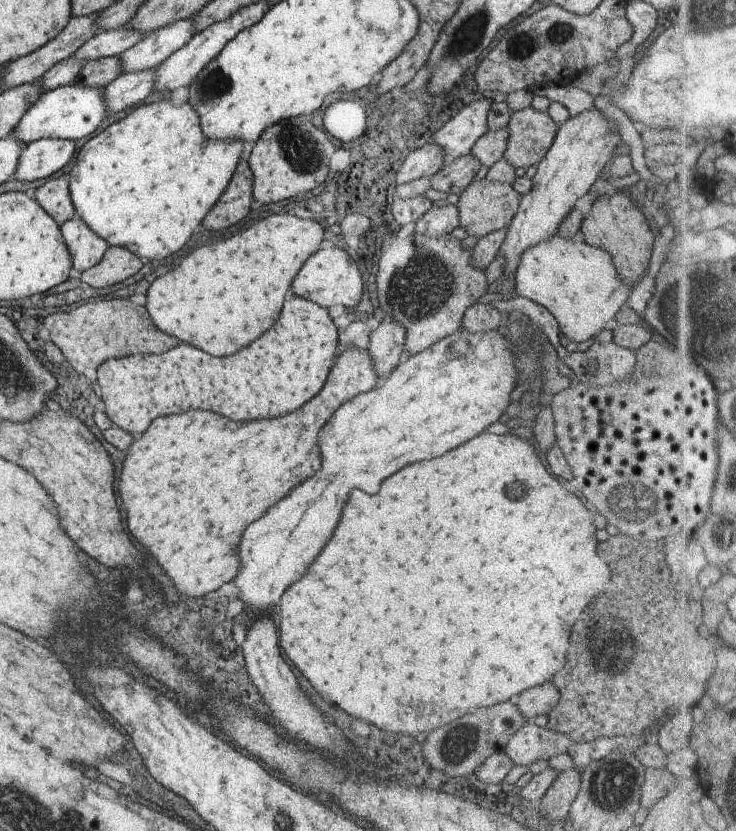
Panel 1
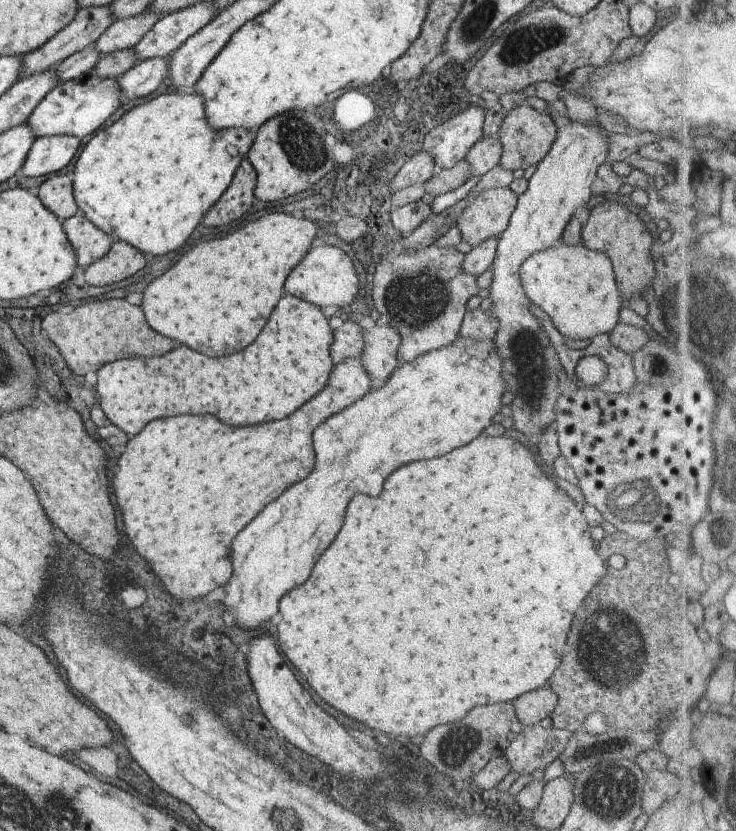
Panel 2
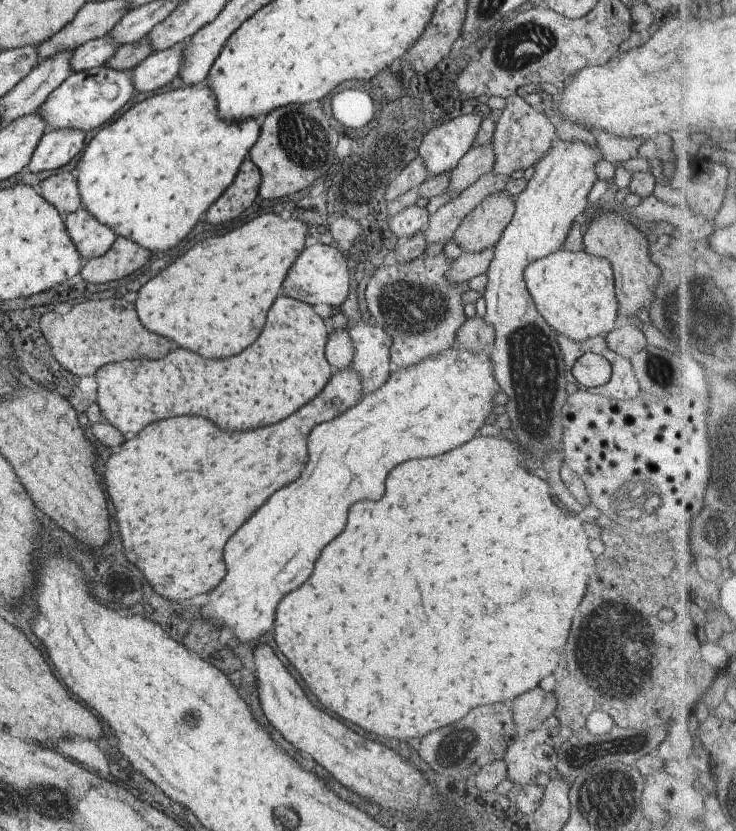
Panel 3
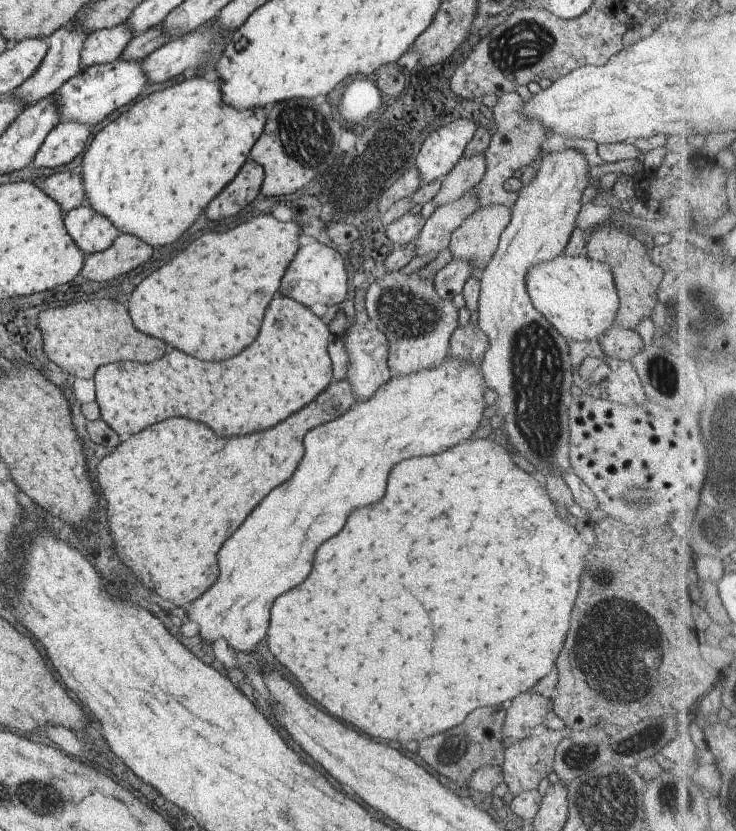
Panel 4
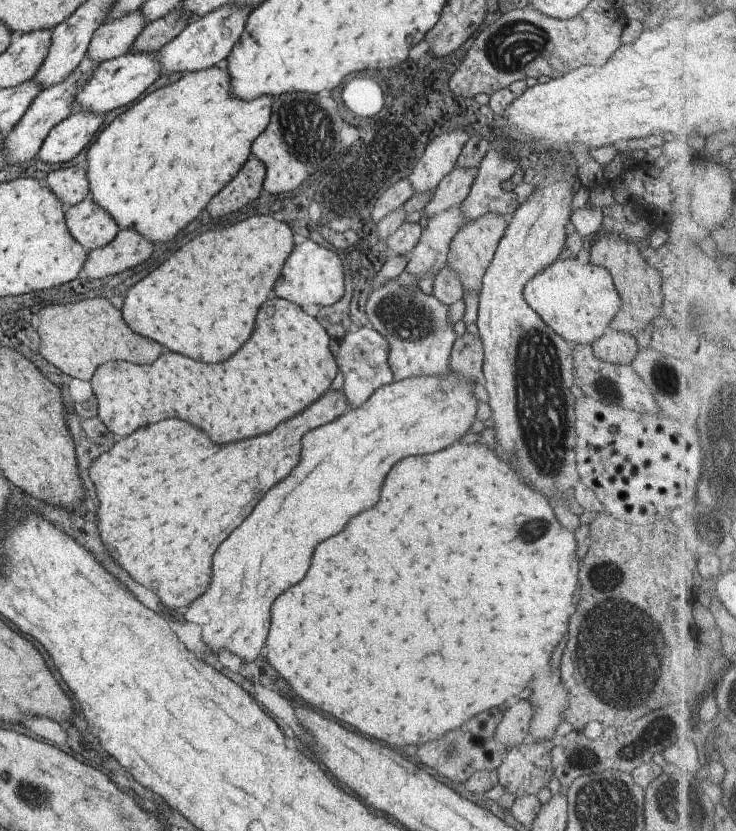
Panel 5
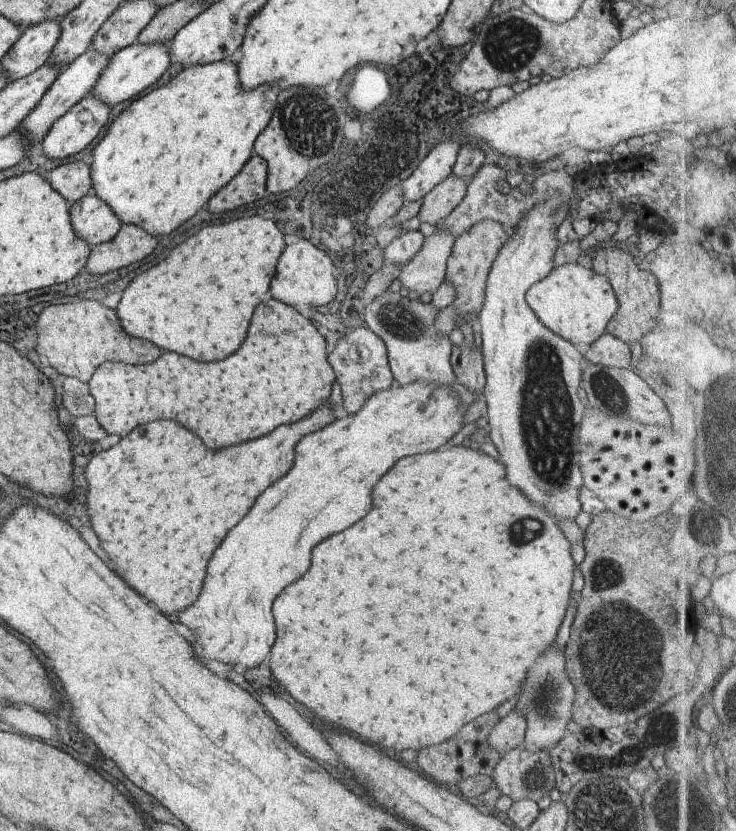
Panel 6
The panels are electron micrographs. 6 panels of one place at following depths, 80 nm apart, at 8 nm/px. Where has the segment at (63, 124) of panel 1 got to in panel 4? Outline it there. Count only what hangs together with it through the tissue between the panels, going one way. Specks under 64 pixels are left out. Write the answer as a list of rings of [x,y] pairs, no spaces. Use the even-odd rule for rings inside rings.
[[[116,59],[104,65],[85,67],[68,78],[52,94],[52,98],[56,99],[58,124],[71,121],[93,127],[95,124],[99,124],[103,118],[109,116],[111,112],[133,102],[137,98],[137,94],[143,90],[145,82],[146,78],[140,67],[140,62],[137,61]]]

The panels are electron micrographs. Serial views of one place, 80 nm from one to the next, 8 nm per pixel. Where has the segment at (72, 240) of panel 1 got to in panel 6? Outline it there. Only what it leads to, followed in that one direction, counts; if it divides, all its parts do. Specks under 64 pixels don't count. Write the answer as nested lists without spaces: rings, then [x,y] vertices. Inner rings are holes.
[[[93,192],[70,204],[68,213],[75,236],[88,247],[111,240],[122,225],[112,210]]]

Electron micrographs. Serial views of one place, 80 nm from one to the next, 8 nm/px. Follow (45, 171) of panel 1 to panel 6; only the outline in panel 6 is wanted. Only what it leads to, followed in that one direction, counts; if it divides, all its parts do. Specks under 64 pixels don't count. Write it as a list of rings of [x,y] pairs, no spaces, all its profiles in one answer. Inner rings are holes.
[[[85,95],[49,127],[40,140],[42,153],[47,158],[67,158],[81,152],[107,124],[110,109]]]

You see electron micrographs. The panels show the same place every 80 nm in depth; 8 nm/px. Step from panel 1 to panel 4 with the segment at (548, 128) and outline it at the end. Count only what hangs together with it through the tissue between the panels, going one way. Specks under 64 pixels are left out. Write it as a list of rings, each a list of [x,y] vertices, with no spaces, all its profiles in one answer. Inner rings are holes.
[[[517,93],[502,94],[493,108],[492,117],[495,121],[495,130],[491,130],[490,142],[484,154],[486,167],[481,180],[473,186],[473,190],[478,196],[479,207],[489,203],[499,203],[500,205],[512,208],[517,200],[517,193],[508,193],[502,186],[503,181],[515,170],[533,164],[535,158],[539,158],[539,151],[543,150],[543,139],[549,138],[551,134],[545,125],[541,125],[536,118],[527,118],[523,114],[523,101]]]

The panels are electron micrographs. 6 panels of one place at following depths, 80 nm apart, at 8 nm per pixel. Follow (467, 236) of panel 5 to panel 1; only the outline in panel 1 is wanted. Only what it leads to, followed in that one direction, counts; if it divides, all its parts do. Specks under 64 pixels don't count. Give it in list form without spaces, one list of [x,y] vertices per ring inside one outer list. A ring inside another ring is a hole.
[[[472,181],[458,194],[456,208],[458,209],[458,226],[465,229],[467,235],[485,237],[489,232],[503,230],[510,224],[511,218],[517,212],[520,196],[515,193],[512,184],[493,181]]]

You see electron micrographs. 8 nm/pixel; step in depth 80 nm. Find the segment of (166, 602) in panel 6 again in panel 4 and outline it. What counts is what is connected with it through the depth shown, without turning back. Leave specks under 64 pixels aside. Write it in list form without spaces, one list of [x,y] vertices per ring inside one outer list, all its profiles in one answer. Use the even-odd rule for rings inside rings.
[[[345,378],[332,380],[315,400],[263,432],[217,438],[201,422],[189,418],[167,418],[143,428],[139,434],[132,434],[129,440],[121,442],[109,456],[105,456],[95,470],[97,486],[107,500],[109,530],[117,556],[153,594],[171,600],[177,606],[195,600],[217,576],[215,552],[223,540],[233,534],[261,498],[265,498],[275,486],[283,484],[297,468],[303,456],[303,434],[317,424],[337,418],[337,410],[343,414],[355,402]]]

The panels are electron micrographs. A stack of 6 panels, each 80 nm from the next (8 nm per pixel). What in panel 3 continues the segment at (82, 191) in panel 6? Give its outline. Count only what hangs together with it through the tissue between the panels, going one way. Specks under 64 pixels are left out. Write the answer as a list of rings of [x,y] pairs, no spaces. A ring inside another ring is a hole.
[[[55,174],[45,178],[39,184],[39,195],[45,202],[55,206],[63,220],[67,214],[80,208],[77,180],[71,174]]]

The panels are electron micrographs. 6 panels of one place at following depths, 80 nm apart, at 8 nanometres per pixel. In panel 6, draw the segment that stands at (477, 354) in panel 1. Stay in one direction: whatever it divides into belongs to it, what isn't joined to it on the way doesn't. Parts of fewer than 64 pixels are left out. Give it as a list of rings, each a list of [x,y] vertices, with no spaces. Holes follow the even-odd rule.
[[[395,380],[392,381],[389,387],[385,390],[373,393],[365,402],[364,405],[354,413],[347,413],[342,419],[335,419],[331,424],[327,424],[325,428],[305,434],[297,446],[295,446],[295,462],[293,468],[275,484],[271,484],[267,490],[261,492],[261,496],[255,500],[255,504],[251,506],[251,510],[237,522],[237,526],[223,538],[223,542],[215,548],[215,552],[211,554],[209,562],[207,562],[207,576],[203,582],[203,588],[199,592],[199,598],[187,608],[185,614],[179,614],[179,622],[181,624],[195,624],[195,636],[197,636],[197,644],[199,648],[203,648],[203,656],[213,658],[213,660],[223,660],[225,664],[243,664],[245,668],[255,668],[265,654],[269,652],[271,644],[273,644],[273,616],[271,616],[271,602],[273,598],[279,594],[279,590],[283,590],[285,586],[289,586],[291,582],[295,582],[297,578],[301,578],[305,574],[305,570],[309,568],[309,552],[311,548],[321,542],[323,538],[331,536],[333,532],[343,532],[347,526],[351,526],[355,520],[363,518],[363,514],[367,514],[367,510],[371,508],[371,488],[373,484],[395,464],[395,460],[407,455],[418,455],[425,452],[436,451],[443,446],[445,442],[452,438],[453,434],[462,427],[463,414],[468,406],[461,405],[460,400],[454,395],[454,390],[449,385],[441,383],[426,383],[425,381],[411,381],[404,385],[399,385]]]

